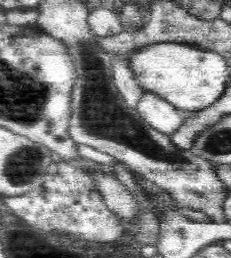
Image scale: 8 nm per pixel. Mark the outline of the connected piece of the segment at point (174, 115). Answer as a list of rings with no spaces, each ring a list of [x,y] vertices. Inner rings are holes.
[[[142,93],[135,110],[141,121],[165,136],[173,136],[179,131],[186,118],[181,110],[148,93]]]

